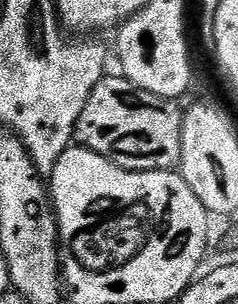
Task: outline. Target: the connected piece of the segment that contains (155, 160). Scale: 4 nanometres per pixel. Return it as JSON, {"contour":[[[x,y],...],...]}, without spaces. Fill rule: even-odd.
{"contour":[[[105,77],[94,89],[94,93],[90,93],[90,101],[86,101],[86,109],[82,109],[78,117],[74,139],[79,146],[106,157],[111,163],[127,171],[170,171],[180,166],[183,120],[183,114],[175,101],[146,93],[146,89],[138,89],[138,85],[134,85],[129,79]]]}

